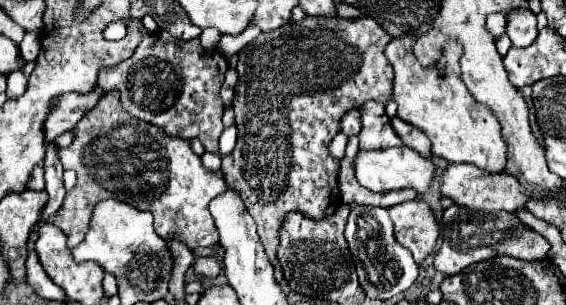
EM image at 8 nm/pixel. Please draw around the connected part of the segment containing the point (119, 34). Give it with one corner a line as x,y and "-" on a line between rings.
116,20
116,22
112,22
112,24
108,24
106,28
104,28
104,36
108,38
108,40
122,40
124,36
126,36
126,24
124,24
124,20

